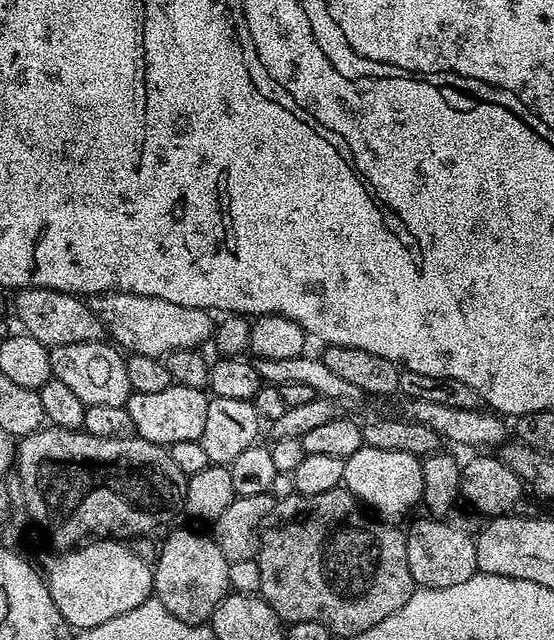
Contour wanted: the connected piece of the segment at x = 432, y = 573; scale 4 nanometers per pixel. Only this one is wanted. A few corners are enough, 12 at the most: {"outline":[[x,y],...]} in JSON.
{"outline":[[438,516],[405,527],[418,588],[479,573],[474,538]]}

